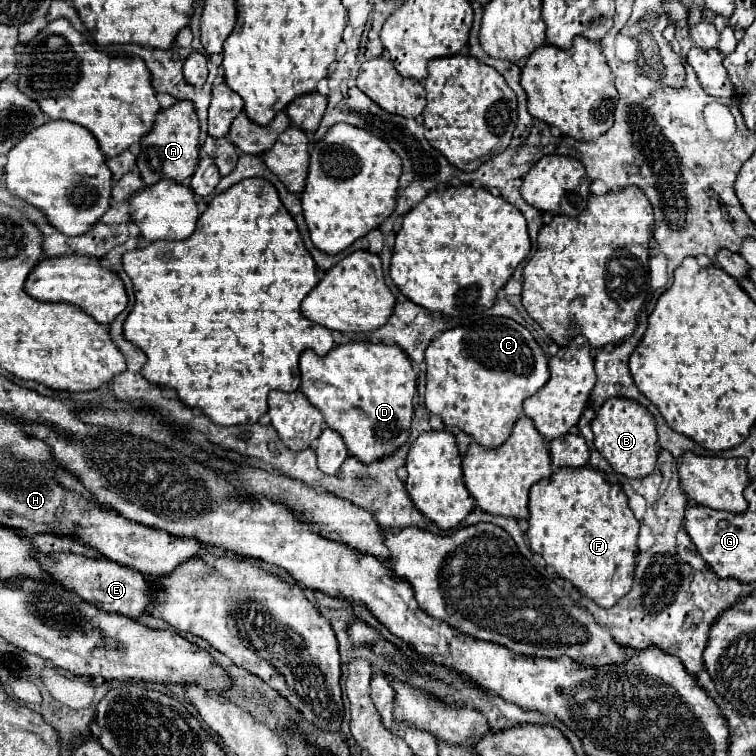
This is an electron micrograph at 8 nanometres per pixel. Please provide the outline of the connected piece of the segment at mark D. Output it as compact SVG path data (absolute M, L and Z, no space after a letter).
M349 342L335 346L327 356L317 356L313 350L305 350L301 360L301 390L307 400L323 414L325 424L341 434L347 450L361 462L375 462L405 444L409 438L413 418L413 398L417 394L417 374L411 368L411 360L399 346L371 344L371 342Z

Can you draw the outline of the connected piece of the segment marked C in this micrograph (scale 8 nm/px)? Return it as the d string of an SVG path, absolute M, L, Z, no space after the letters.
M483 318L479 324L453 328L437 336L425 350L425 406L441 416L447 428L469 434L483 448L501 446L523 414L523 400L547 380L547 356L527 328L511 318Z

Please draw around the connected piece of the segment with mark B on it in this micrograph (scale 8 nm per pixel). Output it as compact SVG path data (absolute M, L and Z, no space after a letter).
M609 398L591 422L591 430L595 434L595 448L619 474L627 478L643 478L653 472L659 456L659 444L655 432L655 418L647 412L647 408L633 400Z

